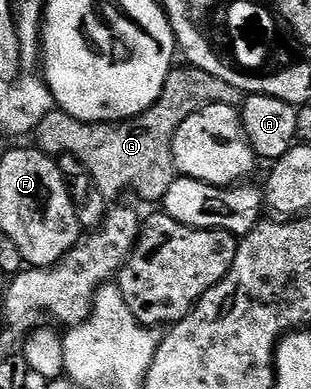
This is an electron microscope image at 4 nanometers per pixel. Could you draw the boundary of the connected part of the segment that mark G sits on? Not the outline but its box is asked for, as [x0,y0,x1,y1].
[35,64,243,203]

